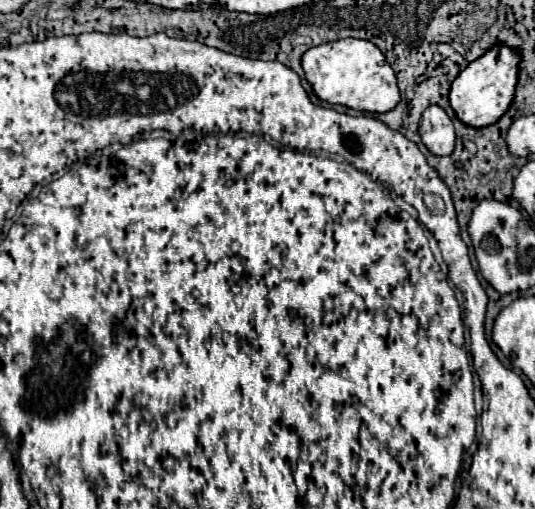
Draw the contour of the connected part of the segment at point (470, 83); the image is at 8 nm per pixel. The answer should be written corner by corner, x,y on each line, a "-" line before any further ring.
494,46
490,48
484,56
468,64
452,82
450,86
450,106
456,114
456,118
472,128
484,128
500,120
500,116
508,110
514,88
516,88
516,78
518,78
518,54
506,46

